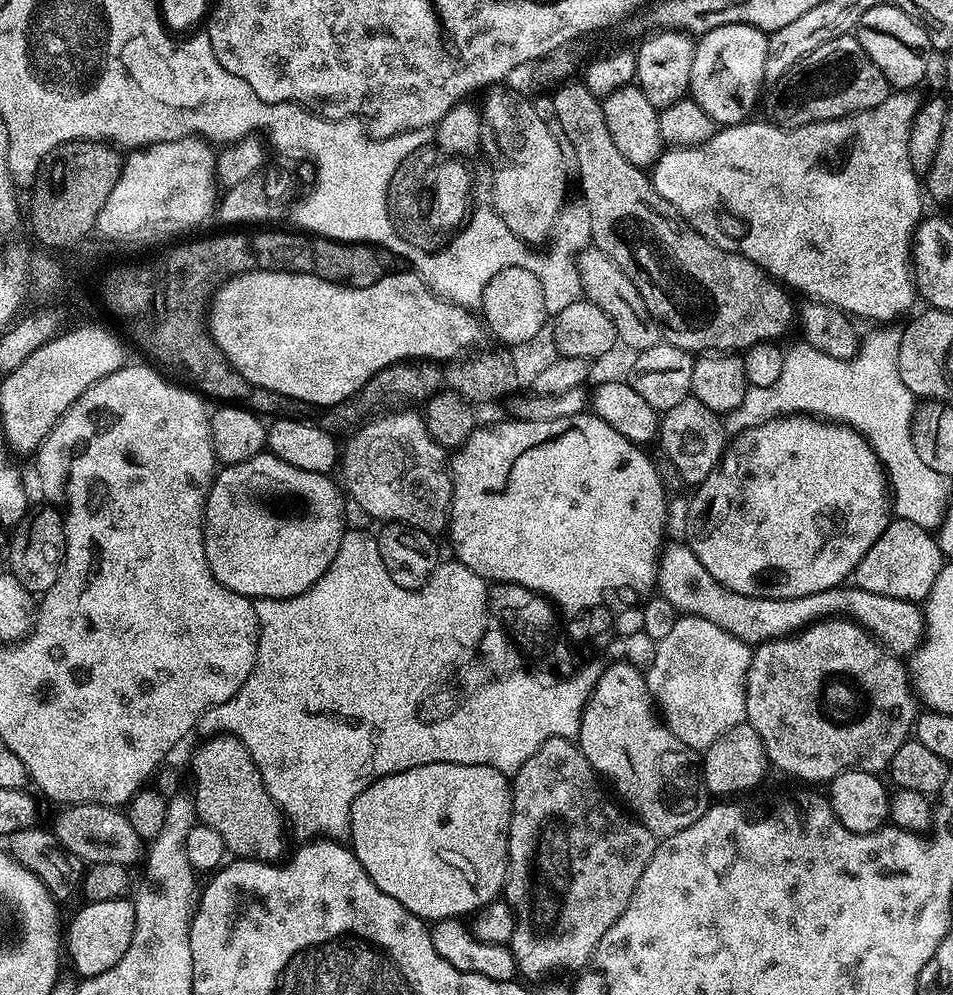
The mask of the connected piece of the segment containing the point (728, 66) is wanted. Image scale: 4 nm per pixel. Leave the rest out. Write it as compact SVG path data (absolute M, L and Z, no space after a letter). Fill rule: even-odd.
M749 24L718 26L695 41L690 96L710 114L716 125L742 124L751 117L748 115L756 104L756 95L766 84L764 70L770 64L768 49L768 36Z

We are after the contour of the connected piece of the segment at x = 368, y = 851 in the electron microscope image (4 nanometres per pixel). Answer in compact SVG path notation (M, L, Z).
M423 764L410 770L395 772L389 776L383 776L374 781L350 806L350 822L347 831L352 832L350 847L358 862L370 874L374 886L382 890L382 894L390 894L394 902L402 902L406 910L410 910L415 916L419 916L425 922L438 920L451 920L464 918L469 914L475 914L481 908L486 907L491 900L501 895L504 886L504 876L508 872L508 831L510 830L510 818L512 817L512 785L509 777L492 768L488 764Z

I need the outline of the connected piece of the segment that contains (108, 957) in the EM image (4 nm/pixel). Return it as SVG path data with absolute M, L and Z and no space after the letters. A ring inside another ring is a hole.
M131 899L111 900L110 902L85 903L76 912L76 917L66 924L66 952L72 955L71 967L77 977L97 976L110 966L122 962L122 954L130 950L136 925L136 906Z

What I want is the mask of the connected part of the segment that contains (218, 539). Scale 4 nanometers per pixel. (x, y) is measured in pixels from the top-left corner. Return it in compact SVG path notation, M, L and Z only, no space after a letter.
M267 450L241 464L221 467L204 507L204 549L214 578L224 588L256 600L285 600L310 590L334 562L346 531L346 500L341 485L337 481L336 485L332 478L322 472L298 470L298 466L282 462L282 458Z

